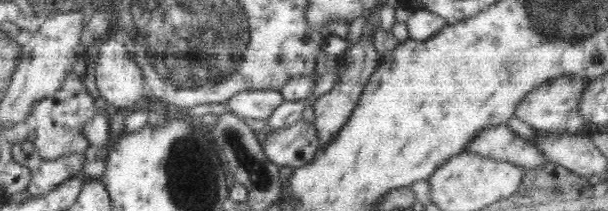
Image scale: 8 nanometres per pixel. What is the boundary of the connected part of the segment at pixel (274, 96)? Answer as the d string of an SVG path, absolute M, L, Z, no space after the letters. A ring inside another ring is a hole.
M245 90L227 100L225 108L241 119L260 120L268 119L283 102L284 97L279 90Z

